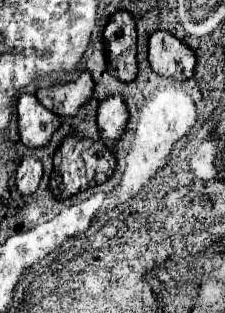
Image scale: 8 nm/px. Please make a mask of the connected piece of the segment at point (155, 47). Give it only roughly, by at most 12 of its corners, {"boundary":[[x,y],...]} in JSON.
{"boundary":[[152,32],[150,68],[184,82],[196,68],[194,52],[168,32]]}

